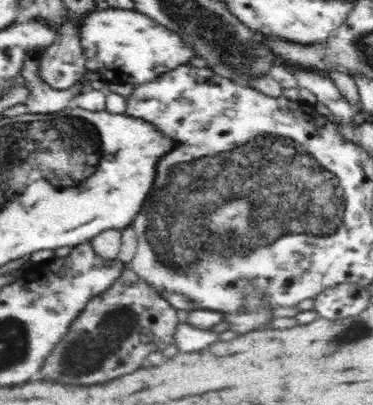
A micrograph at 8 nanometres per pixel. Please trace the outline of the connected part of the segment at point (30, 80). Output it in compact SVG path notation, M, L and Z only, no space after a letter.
M32 49L22 63L19 77L23 77L28 87L29 95L26 99L28 112L32 114L62 113L68 106L68 102L80 94L82 85L77 83L75 90L56 91L48 83L44 83L38 75L38 64L40 64L40 51Z

